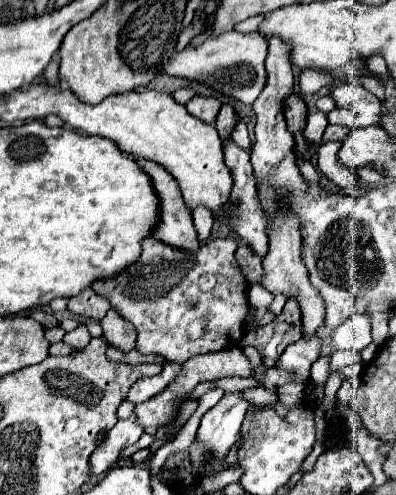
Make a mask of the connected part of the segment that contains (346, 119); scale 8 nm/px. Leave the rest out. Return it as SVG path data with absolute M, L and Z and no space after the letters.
M340 83L334 87L332 97L336 101L336 107L328 113L330 123L358 129L374 125L380 117L380 99L360 85Z

